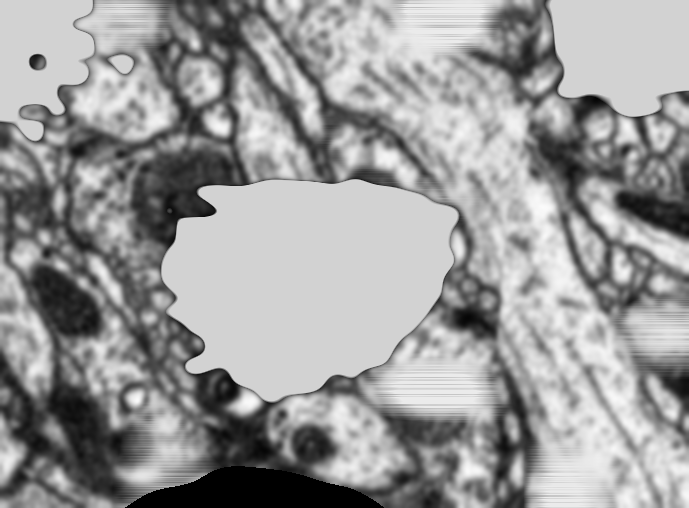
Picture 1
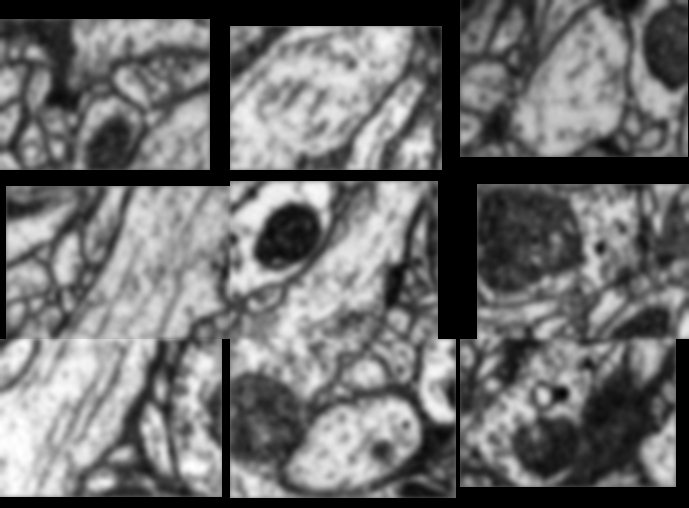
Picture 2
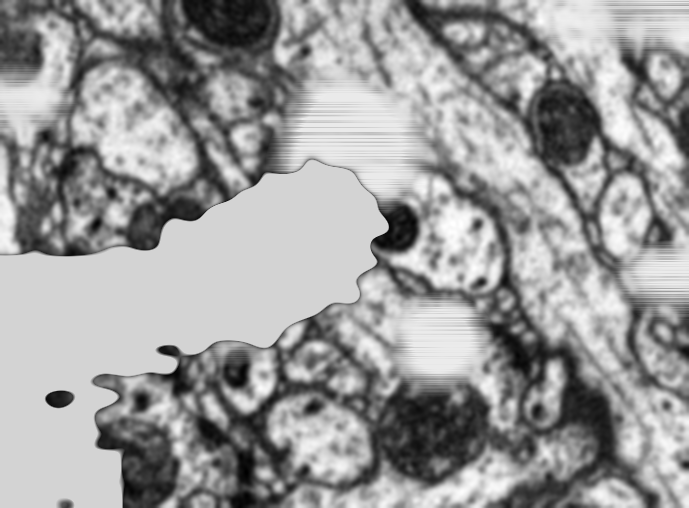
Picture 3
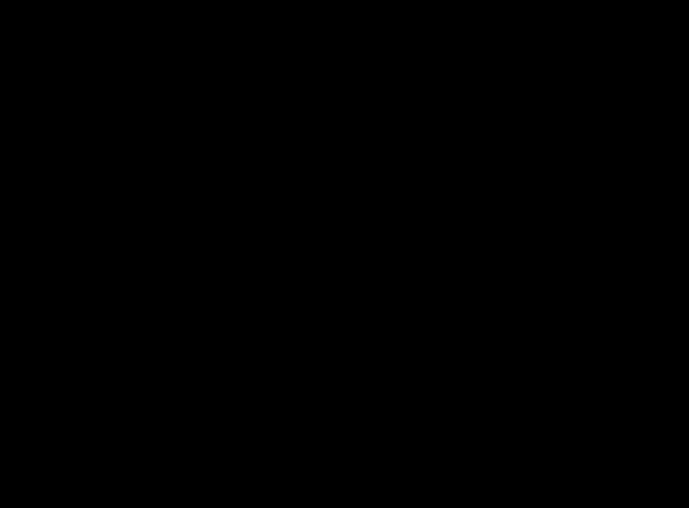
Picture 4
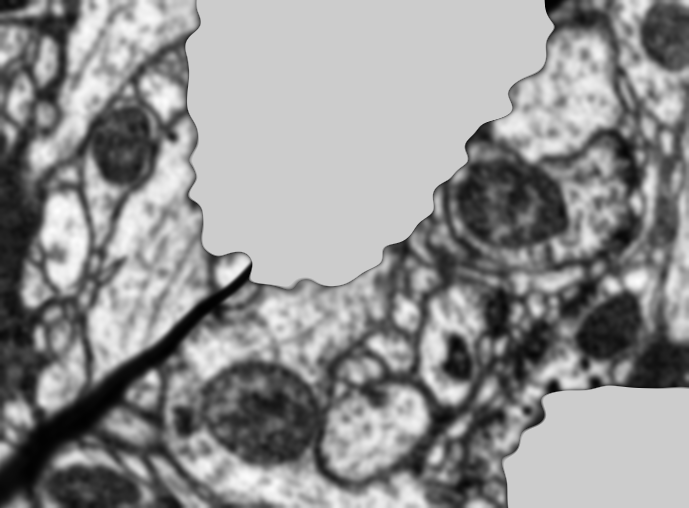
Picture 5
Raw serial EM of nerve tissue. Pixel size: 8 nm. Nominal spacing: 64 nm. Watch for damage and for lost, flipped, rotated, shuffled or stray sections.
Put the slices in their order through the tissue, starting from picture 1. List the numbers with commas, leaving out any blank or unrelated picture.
1, 2, 5, 3

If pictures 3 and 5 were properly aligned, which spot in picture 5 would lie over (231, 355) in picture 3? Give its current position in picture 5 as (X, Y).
(461, 339)

